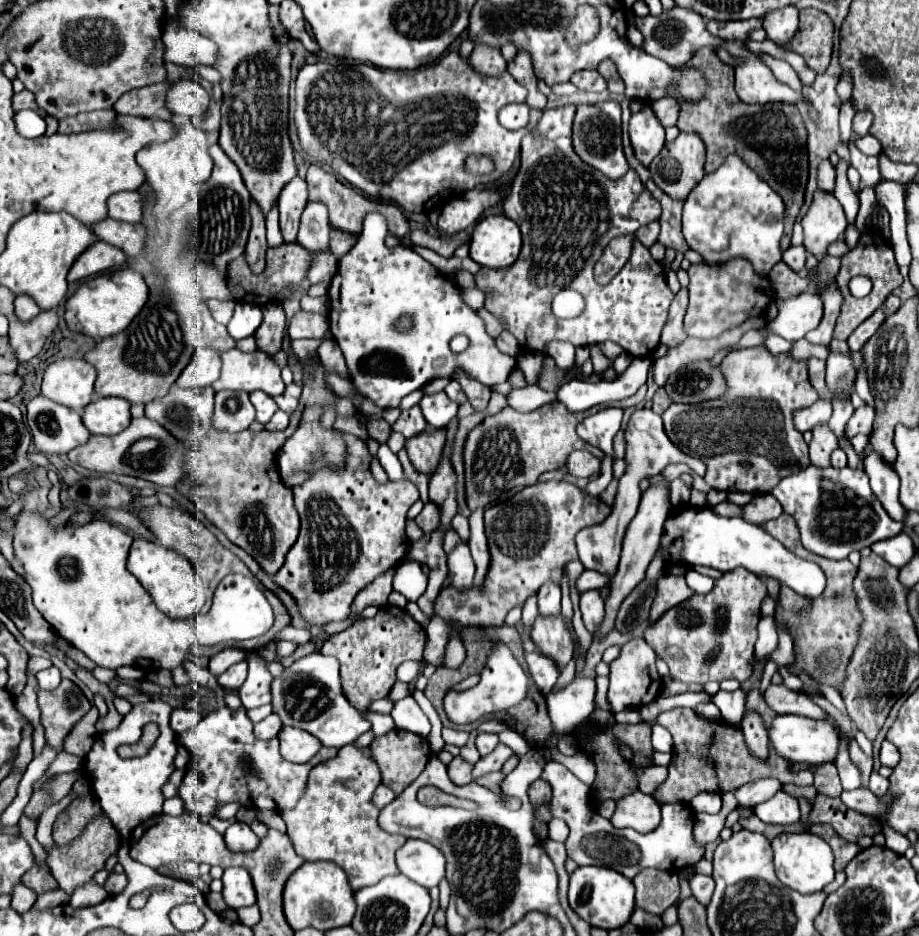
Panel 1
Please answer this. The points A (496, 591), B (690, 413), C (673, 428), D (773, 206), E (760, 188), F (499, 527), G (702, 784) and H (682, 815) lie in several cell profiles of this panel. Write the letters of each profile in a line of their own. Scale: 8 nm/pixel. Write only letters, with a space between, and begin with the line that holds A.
A F
B C
D E
G
H

